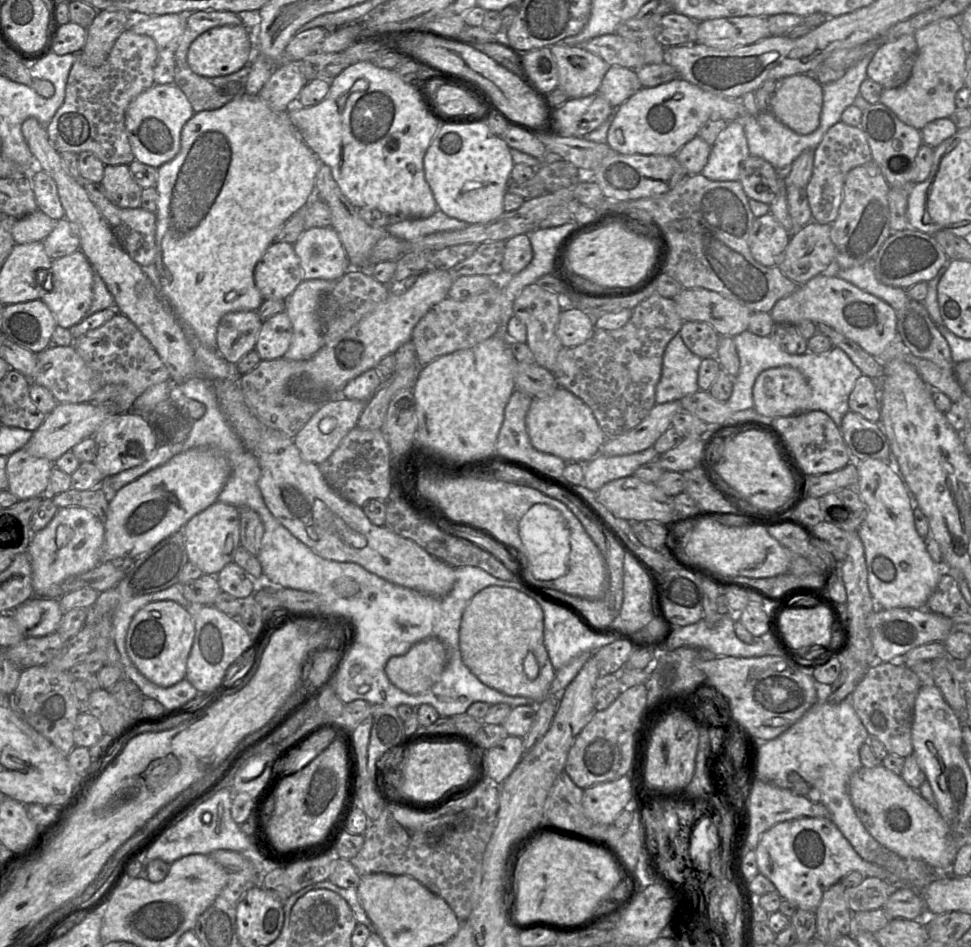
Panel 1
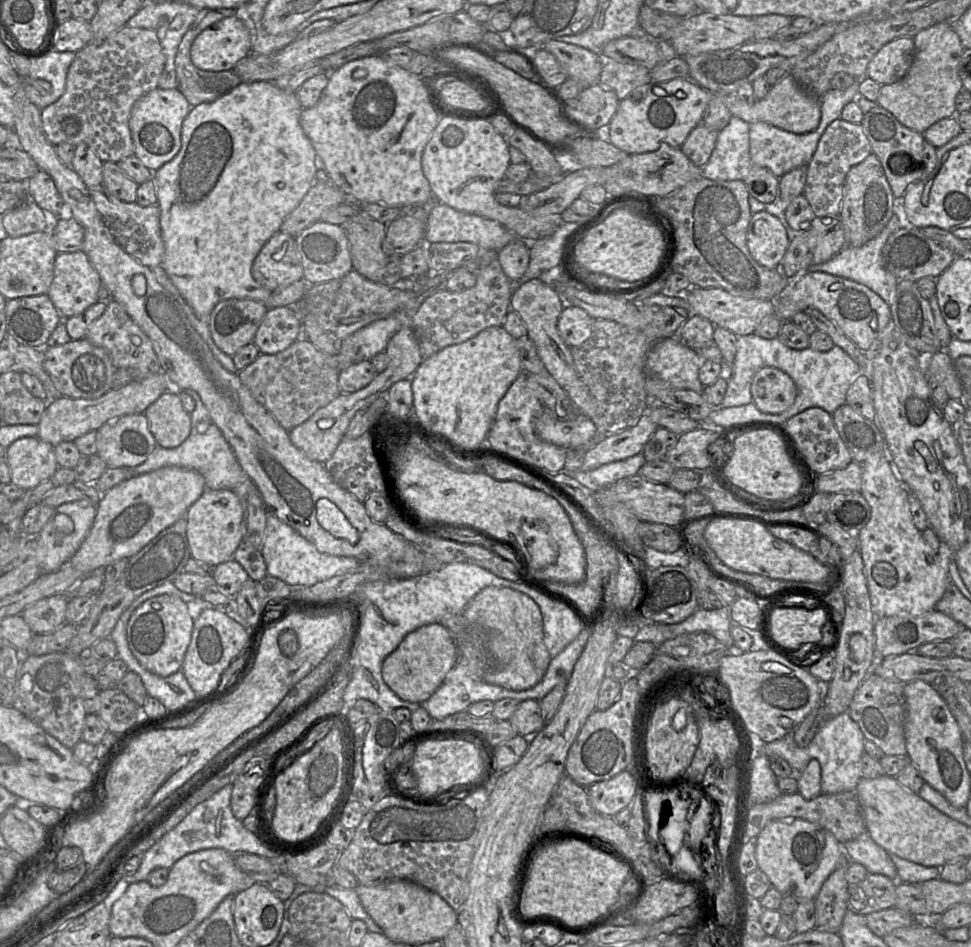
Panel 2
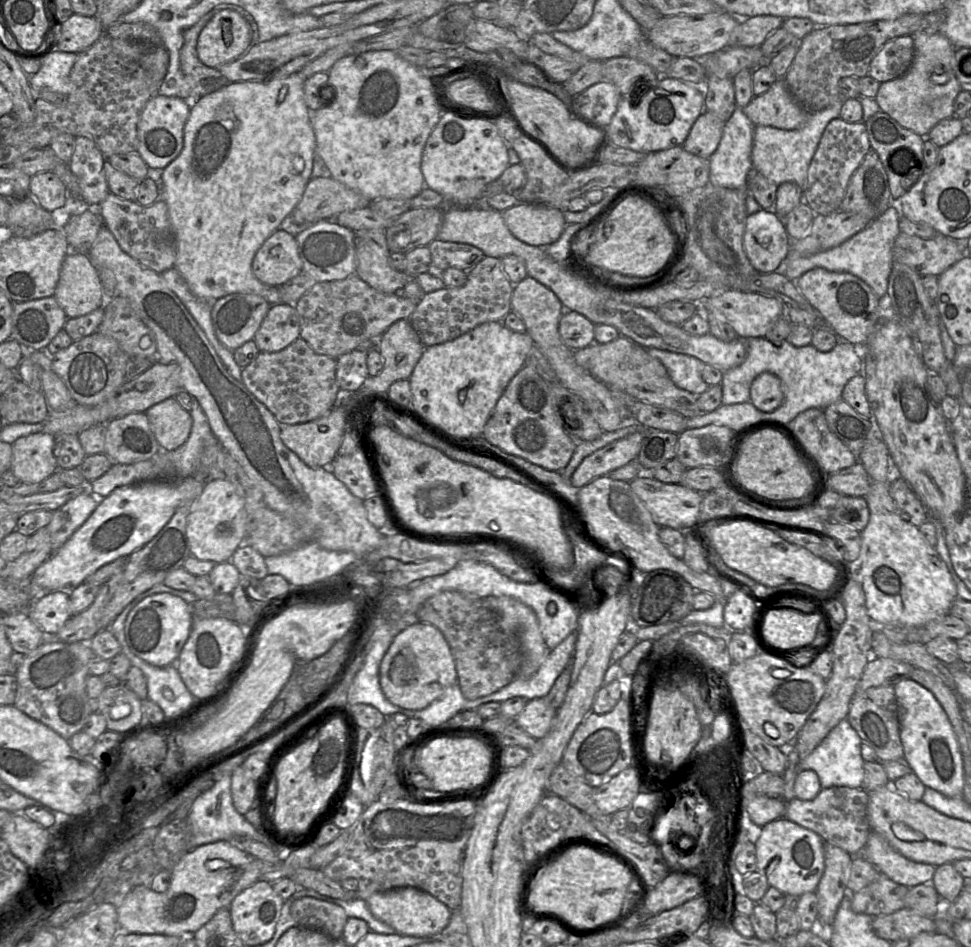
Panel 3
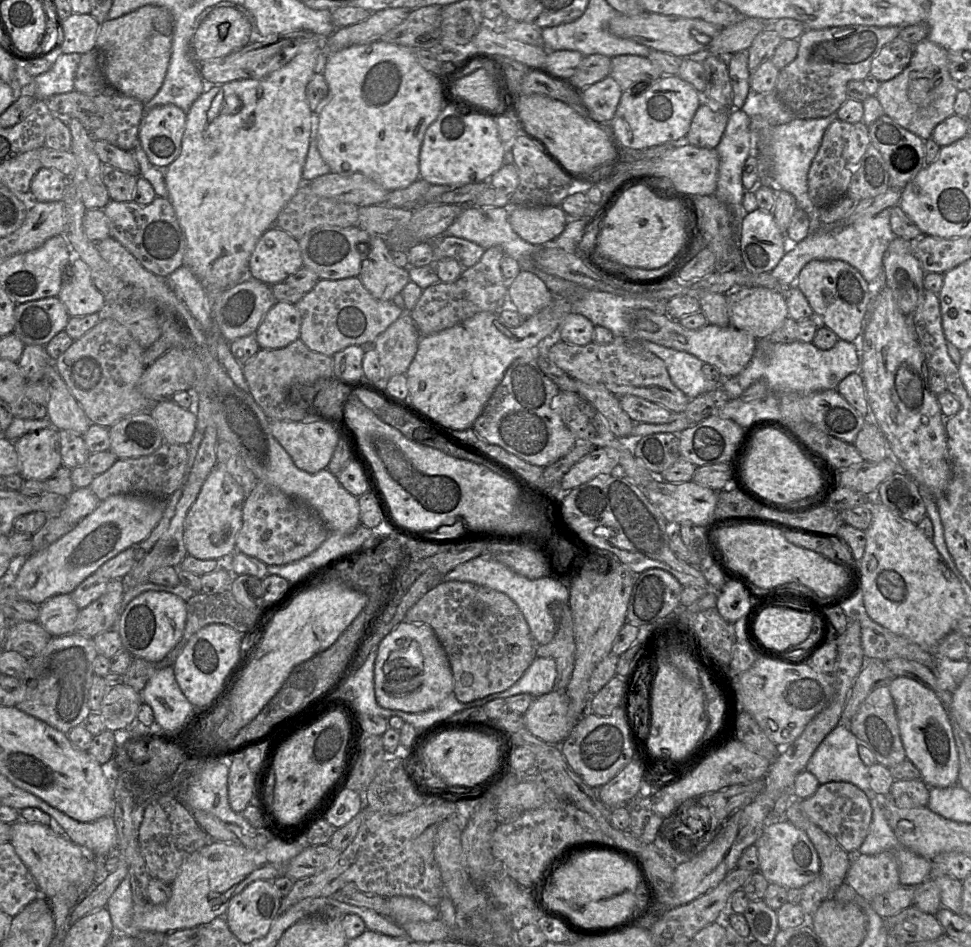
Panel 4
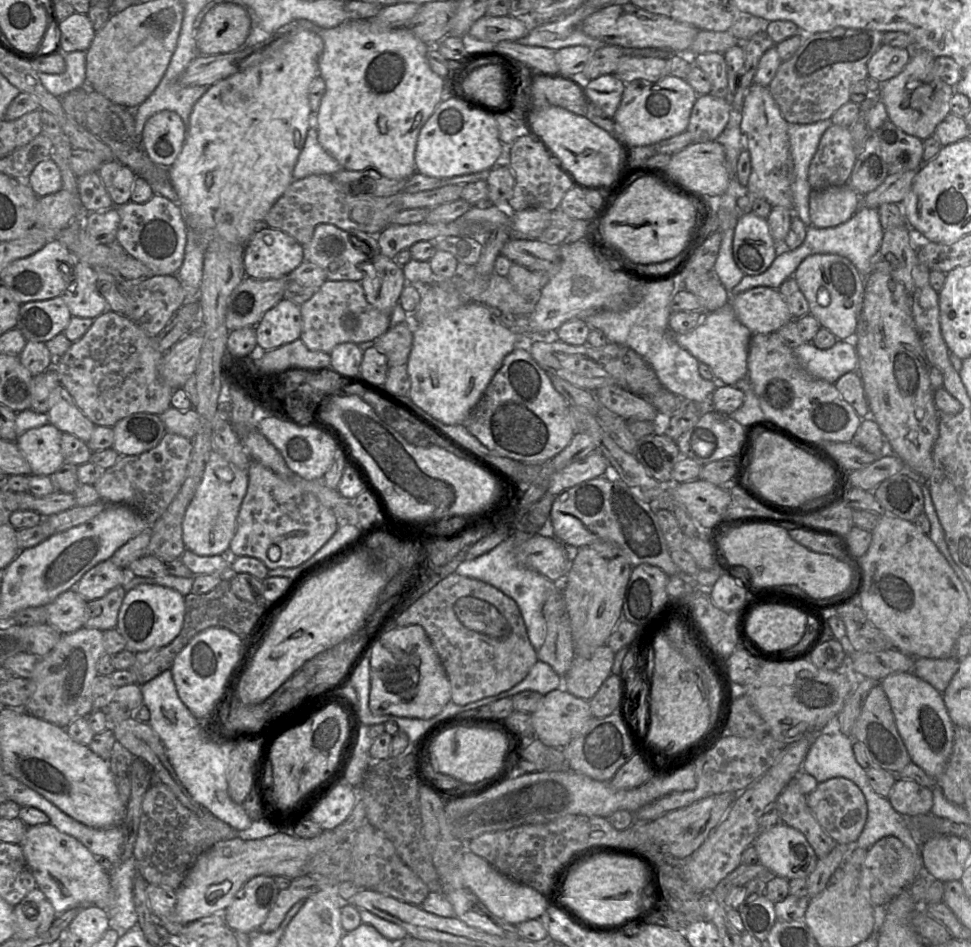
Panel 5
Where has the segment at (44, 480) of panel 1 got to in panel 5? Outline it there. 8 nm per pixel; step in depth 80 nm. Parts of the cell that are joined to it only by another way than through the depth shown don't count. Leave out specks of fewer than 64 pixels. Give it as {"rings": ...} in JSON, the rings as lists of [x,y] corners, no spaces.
{"rings":[[[50,422],[18,436],[15,442],[30,465],[32,475],[50,476],[65,463],[61,436],[62,432]]]}

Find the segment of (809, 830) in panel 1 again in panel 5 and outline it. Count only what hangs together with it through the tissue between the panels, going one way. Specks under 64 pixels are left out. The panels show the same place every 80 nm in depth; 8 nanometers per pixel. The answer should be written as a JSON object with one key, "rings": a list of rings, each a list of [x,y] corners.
{"rings":[[[782,822],[759,834],[752,845],[759,863],[786,880],[808,878],[818,860],[805,836]]]}

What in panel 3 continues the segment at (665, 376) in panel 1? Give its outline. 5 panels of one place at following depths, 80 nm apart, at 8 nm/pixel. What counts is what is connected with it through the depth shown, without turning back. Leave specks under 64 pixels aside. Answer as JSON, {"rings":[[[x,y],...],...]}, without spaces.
{"rings":[[[654,347],[646,349],[652,357],[664,365],[671,380],[678,388],[700,395],[710,387],[702,377],[705,363],[698,358]]]}

